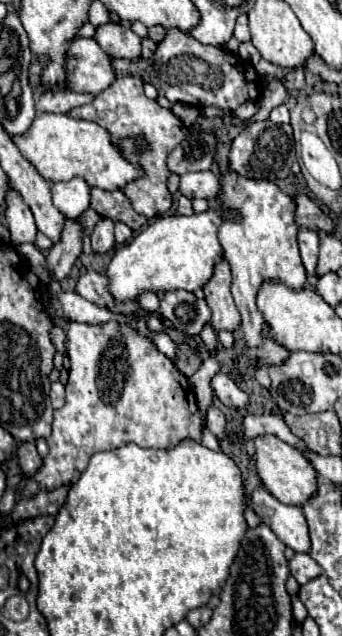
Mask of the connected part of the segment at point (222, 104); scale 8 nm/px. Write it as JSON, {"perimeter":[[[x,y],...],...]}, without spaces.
{"perimeter":[[[168,28],[166,38],[158,44],[154,58],[110,58],[110,64],[116,78],[138,76],[142,82],[150,82],[158,94],[166,96],[172,104],[182,102],[204,108],[214,106],[226,112],[234,112],[240,104],[260,98],[260,82],[250,64],[244,64],[238,58],[226,54],[222,48],[204,46],[178,28]]]}

